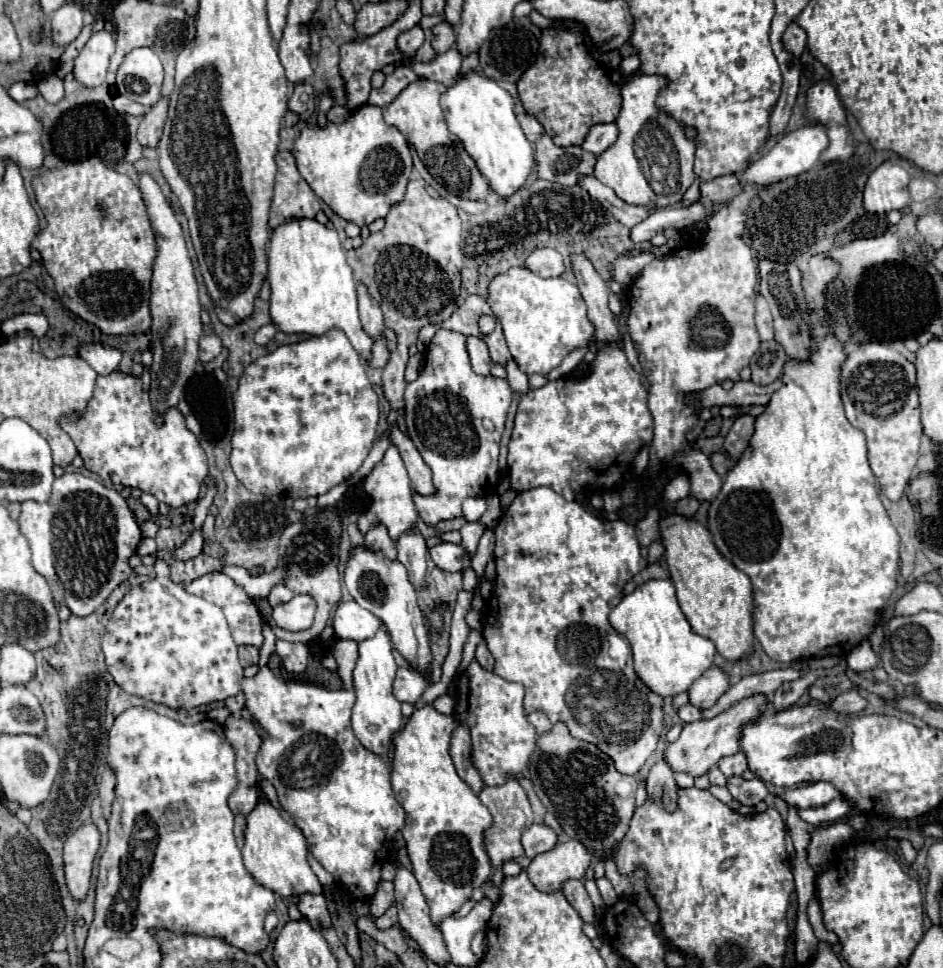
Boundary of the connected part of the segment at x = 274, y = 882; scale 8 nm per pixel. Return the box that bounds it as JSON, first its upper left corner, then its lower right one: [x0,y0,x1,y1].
[242,796,322,898]

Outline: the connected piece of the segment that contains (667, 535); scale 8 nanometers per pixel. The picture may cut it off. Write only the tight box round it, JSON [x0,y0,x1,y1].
[658,514,754,660]

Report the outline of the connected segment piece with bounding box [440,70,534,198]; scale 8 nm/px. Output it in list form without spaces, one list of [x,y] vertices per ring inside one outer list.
[[[478,70],[468,74],[458,74],[454,86],[448,86],[440,98],[448,130],[454,132],[466,152],[474,158],[480,172],[488,178],[490,188],[496,190],[502,198],[512,196],[528,178],[534,164],[534,150],[528,138],[522,132],[522,126],[516,118],[516,100],[500,88],[494,80],[486,78]]]

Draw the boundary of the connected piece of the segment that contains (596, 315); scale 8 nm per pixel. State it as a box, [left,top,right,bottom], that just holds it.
[572,254,622,342]

